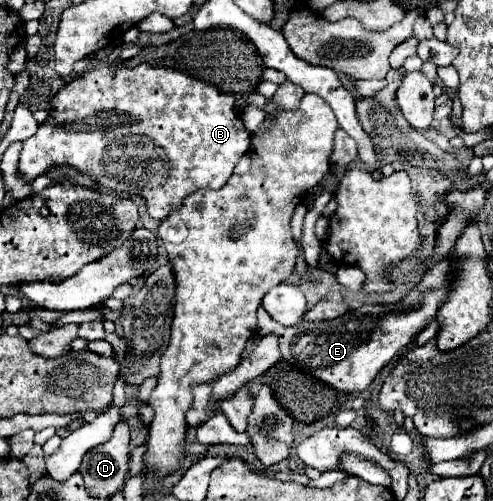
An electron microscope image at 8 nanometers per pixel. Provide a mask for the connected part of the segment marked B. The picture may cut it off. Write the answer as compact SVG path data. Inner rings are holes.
M103 64L93 70L85 70L81 76L77 76L73 82L65 84L51 100L51 114L49 118L39 124L39 130L23 142L21 160L19 160L19 172L25 180L33 180L41 174L47 174L53 166L71 166L79 174L87 174L97 186L113 190L113 192L125 192L125 194L137 194L147 200L147 212L153 218L163 220L173 208L179 208L183 204L183 198L189 194L201 190L201 188L221 188L227 178L233 174L235 164L239 162L239 156L249 150L249 132L243 126L243 120L237 112L235 98L227 96L227 92L219 92L213 84L203 84L203 80L195 80L195 76L187 76L187 72L175 72L175 68L155 68L153 64L139 64L135 68L127 68L123 64Z

